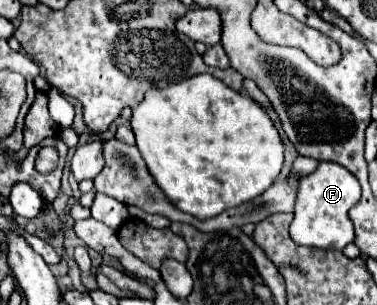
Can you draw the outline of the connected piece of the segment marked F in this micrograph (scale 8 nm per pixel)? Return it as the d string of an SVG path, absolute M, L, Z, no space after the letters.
M320 161L316 171L300 177L294 219L290 225L290 237L298 245L318 247L318 249L344 249L354 241L354 227L348 211L360 199L358 179L342 165L332 161Z

